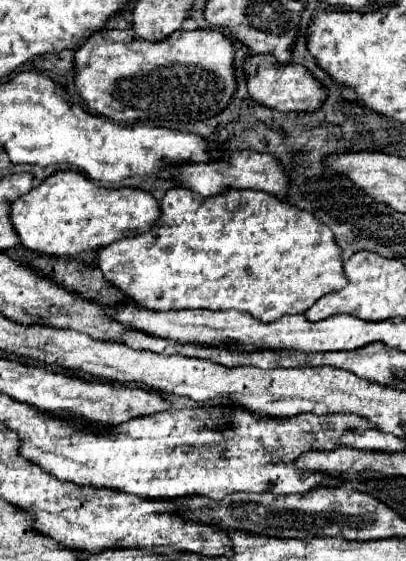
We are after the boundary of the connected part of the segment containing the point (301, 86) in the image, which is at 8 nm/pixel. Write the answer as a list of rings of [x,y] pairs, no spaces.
[[[250,55],[244,59],[244,75],[250,99],[278,111],[314,111],[322,105],[326,91],[302,65],[282,65],[268,61],[264,55]]]

